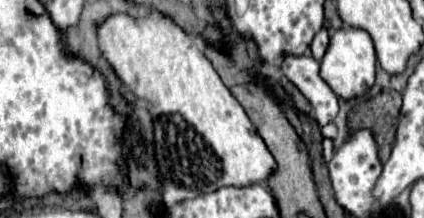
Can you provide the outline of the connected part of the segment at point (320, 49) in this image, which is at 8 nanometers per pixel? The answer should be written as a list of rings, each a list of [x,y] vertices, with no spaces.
[[[321,27],[311,41],[311,53],[313,53],[315,61],[319,61],[325,55],[327,45],[329,45],[329,31],[327,31],[327,27]]]

